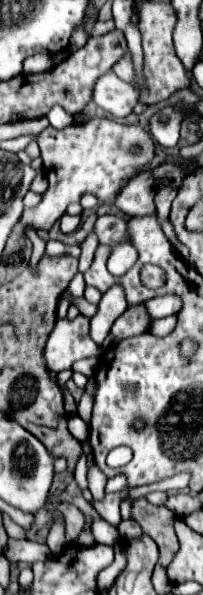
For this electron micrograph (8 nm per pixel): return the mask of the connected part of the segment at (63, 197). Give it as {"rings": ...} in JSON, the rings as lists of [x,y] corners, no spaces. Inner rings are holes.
{"rings":[[[90,118],[84,124],[76,122],[64,130],[48,126],[38,134],[38,146],[50,186],[44,192],[42,202],[36,208],[26,208],[22,214],[22,222],[32,224],[38,230],[48,230],[66,212],[66,206],[80,202],[84,194],[94,194],[98,200],[112,204],[120,194],[120,188],[136,176],[136,170],[148,166],[154,158],[154,140],[140,124],[120,124],[108,118]],[[130,144],[140,144],[142,152],[130,156]]]}

